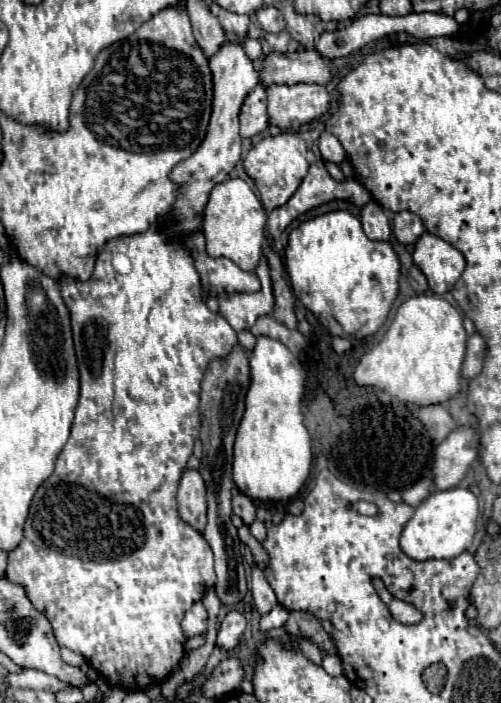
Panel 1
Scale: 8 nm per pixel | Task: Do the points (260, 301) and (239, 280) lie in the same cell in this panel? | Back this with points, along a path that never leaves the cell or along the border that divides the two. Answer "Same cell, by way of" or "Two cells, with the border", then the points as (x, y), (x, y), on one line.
Two cells, with the border (217, 296), (221, 294), (221, 292), (258, 292), (259, 290), (261, 290), (262, 286), (259, 278), (254, 273)

